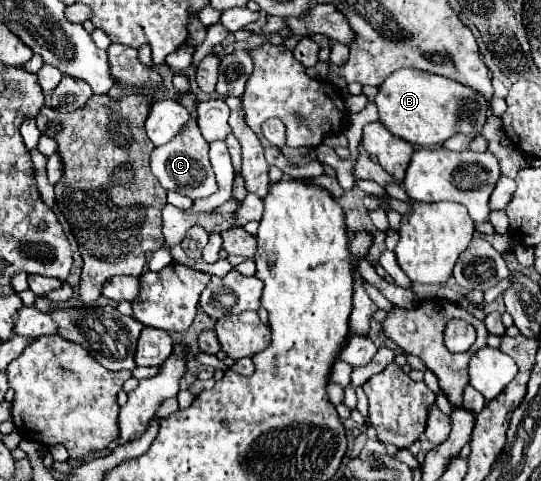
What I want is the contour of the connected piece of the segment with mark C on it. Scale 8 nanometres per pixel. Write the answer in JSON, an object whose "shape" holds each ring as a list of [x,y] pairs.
{"shape":[[[187,93],[181,99],[181,105],[185,105],[191,111],[191,121],[189,125],[167,145],[155,147],[151,153],[151,171],[157,177],[157,181],[161,183],[163,189],[167,191],[179,191],[191,199],[201,199],[201,197],[209,197],[213,193],[217,193],[217,181],[213,177],[213,169],[209,163],[209,143],[201,137],[199,129],[197,129],[197,121],[195,121],[195,107],[193,107],[195,95]]]}

